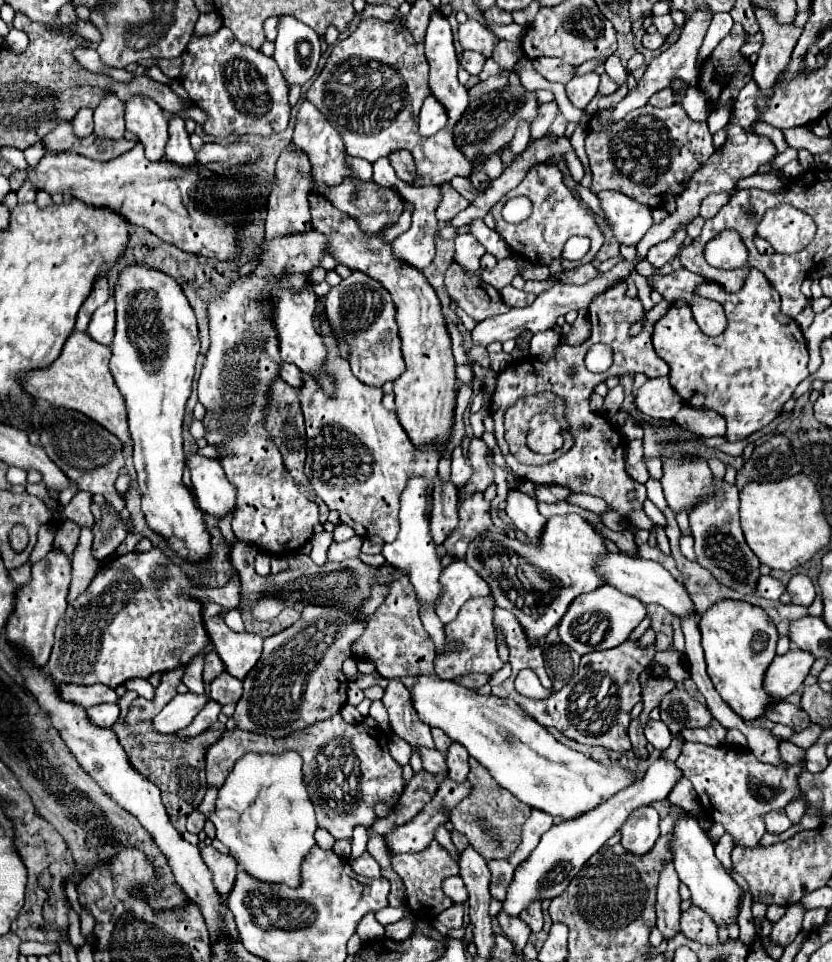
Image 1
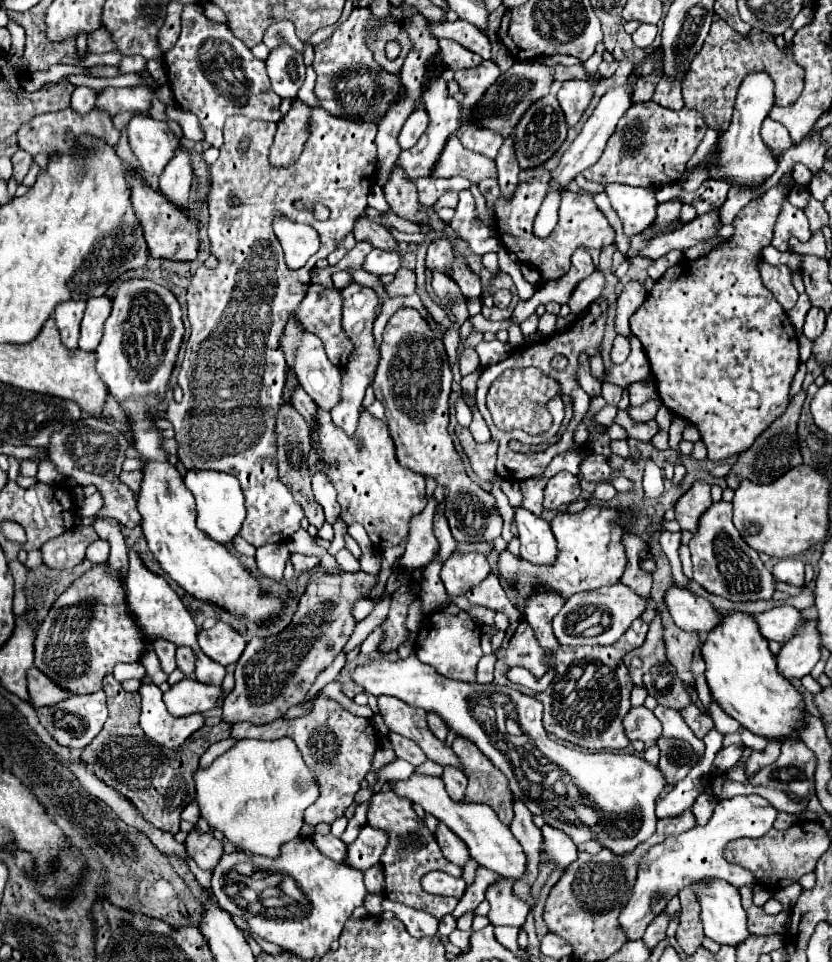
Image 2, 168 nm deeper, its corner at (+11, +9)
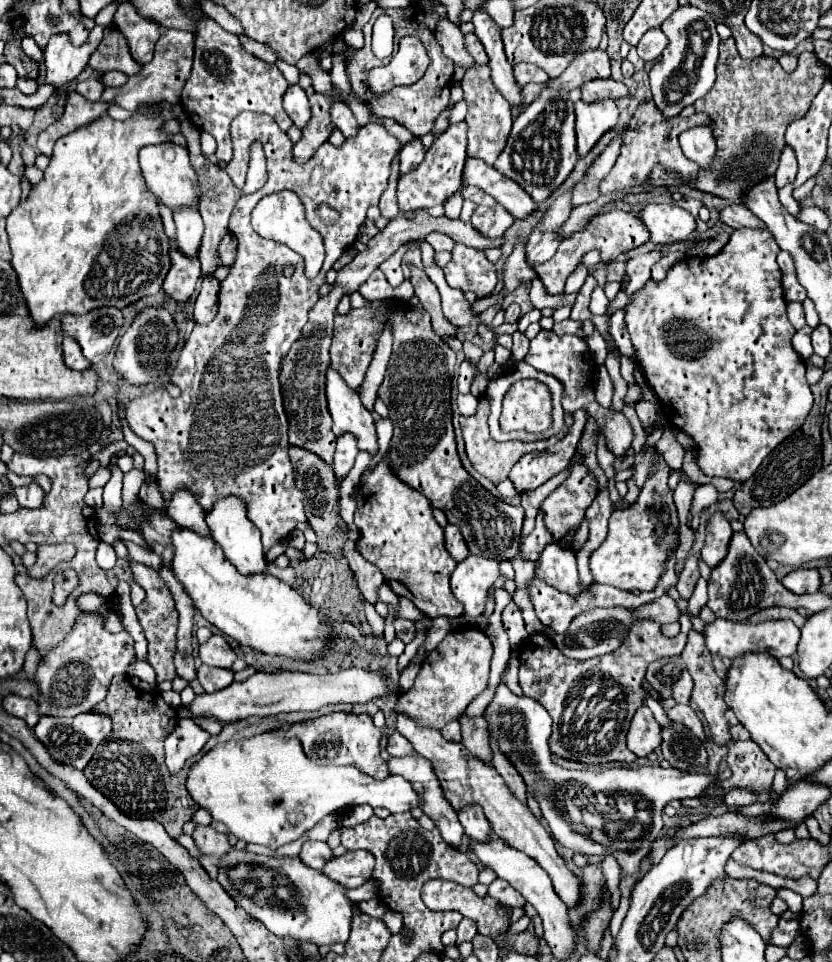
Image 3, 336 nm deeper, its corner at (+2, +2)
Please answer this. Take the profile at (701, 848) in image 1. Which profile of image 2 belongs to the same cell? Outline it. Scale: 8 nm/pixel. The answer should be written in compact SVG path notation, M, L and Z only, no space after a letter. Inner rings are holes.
M712 877L712 879L700 879L690 885L690 889L696 893L700 903L700 919L704 925L706 937L714 939L720 945L740 945L750 933L746 929L746 913L740 905L740 893L736 887L732 887L728 881Z

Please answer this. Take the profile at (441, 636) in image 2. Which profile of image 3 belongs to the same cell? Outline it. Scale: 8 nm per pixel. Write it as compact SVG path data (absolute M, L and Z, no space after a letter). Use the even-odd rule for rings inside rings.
M465 628L447 634L445 640L425 658L413 688L397 698L393 710L397 714L407 714L421 728L429 726L441 730L449 720L457 720L471 700L487 688L491 656L491 640L481 630Z

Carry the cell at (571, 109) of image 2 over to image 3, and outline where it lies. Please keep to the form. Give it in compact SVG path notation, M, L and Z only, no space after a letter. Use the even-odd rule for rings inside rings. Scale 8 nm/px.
M583 100L575 102L577 114L577 152L579 158L587 156L587 152L601 140L601 136L617 126L619 110L613 100L585 104Z

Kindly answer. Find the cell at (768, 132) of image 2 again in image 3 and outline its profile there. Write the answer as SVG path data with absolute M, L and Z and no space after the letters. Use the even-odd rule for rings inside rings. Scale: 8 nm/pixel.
M787 146L783 150L783 156L781 156L781 162L779 162L779 168L777 168L777 174L775 174L775 186L777 190L781 190L783 186L791 184L797 176L797 160L795 160L795 154L791 152L791 148Z

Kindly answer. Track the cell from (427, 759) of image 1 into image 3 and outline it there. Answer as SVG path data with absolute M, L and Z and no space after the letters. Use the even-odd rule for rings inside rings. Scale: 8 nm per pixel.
M397 730L389 736L389 744L387 744L387 752L389 756L407 756L413 752L411 742L405 740L405 736L401 736Z

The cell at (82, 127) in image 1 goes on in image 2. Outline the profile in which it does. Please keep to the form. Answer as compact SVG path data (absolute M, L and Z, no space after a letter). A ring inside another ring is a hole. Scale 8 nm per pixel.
M76 87L72 93L72 109L80 115L86 115L94 109L96 101L96 91L90 87Z

